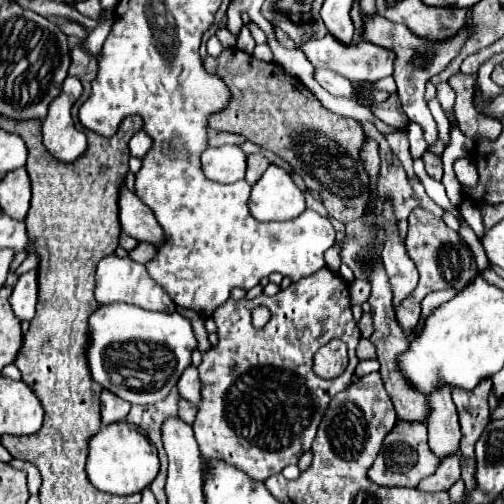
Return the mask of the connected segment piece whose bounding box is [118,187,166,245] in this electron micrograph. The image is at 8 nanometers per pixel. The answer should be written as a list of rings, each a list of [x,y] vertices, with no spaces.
[[[126,187],[120,191],[118,205],[120,205],[120,225],[124,233],[132,235],[138,241],[148,241],[154,245],[166,241],[166,235],[162,233],[156,217],[150,213],[150,207],[144,205]]]

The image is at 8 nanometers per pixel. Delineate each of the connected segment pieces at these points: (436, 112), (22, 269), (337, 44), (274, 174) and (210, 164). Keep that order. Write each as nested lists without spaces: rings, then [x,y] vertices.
[[[432,99],[428,103],[428,107],[430,107],[430,111],[432,111],[432,115],[434,115],[436,123],[438,123],[438,131],[440,131],[438,137],[446,147],[450,143],[450,123],[448,123],[448,119],[446,119],[446,115],[444,115],[444,111],[442,111],[442,107],[440,107],[440,103],[436,99]]]
[[[30,249],[26,261],[16,269],[16,275],[22,275],[22,273],[26,273],[30,269],[36,269],[36,267],[38,267],[38,253],[34,253],[34,249]]]
[[[322,37],[322,39],[314,39],[314,41],[306,41],[300,45],[300,51],[304,51],[304,55],[308,57],[308,61],[318,67],[318,69],[330,69],[336,71],[338,75],[350,79],[352,83],[358,81],[378,81],[382,77],[392,75],[392,67],[394,67],[394,53],[390,53],[388,49],[382,49],[374,43],[368,43],[362,39],[362,43],[352,41],[350,45],[342,45],[342,41],[338,41],[336,37]]]
[[[270,165],[252,187],[248,209],[262,223],[292,221],[306,209],[304,193],[294,185],[286,169]]]
[[[222,145],[218,149],[206,149],[200,157],[202,171],[210,181],[234,183],[244,179],[246,155],[236,145]]]

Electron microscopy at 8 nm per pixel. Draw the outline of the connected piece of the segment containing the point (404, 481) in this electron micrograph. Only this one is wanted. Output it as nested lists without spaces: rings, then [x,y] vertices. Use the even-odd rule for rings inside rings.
[[[398,421],[394,429],[386,435],[382,449],[378,453],[378,459],[370,467],[368,475],[370,475],[370,481],[384,487],[416,487],[418,481],[432,475],[438,469],[438,465],[440,465],[438,457],[434,457],[434,453],[430,453],[430,447],[428,447],[426,425]]]

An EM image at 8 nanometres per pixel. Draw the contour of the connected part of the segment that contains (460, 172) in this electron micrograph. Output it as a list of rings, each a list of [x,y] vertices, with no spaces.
[[[466,157],[466,159],[456,159],[454,161],[454,173],[458,177],[458,181],[470,189],[474,189],[474,185],[478,185],[478,171],[474,165],[474,159]]]

